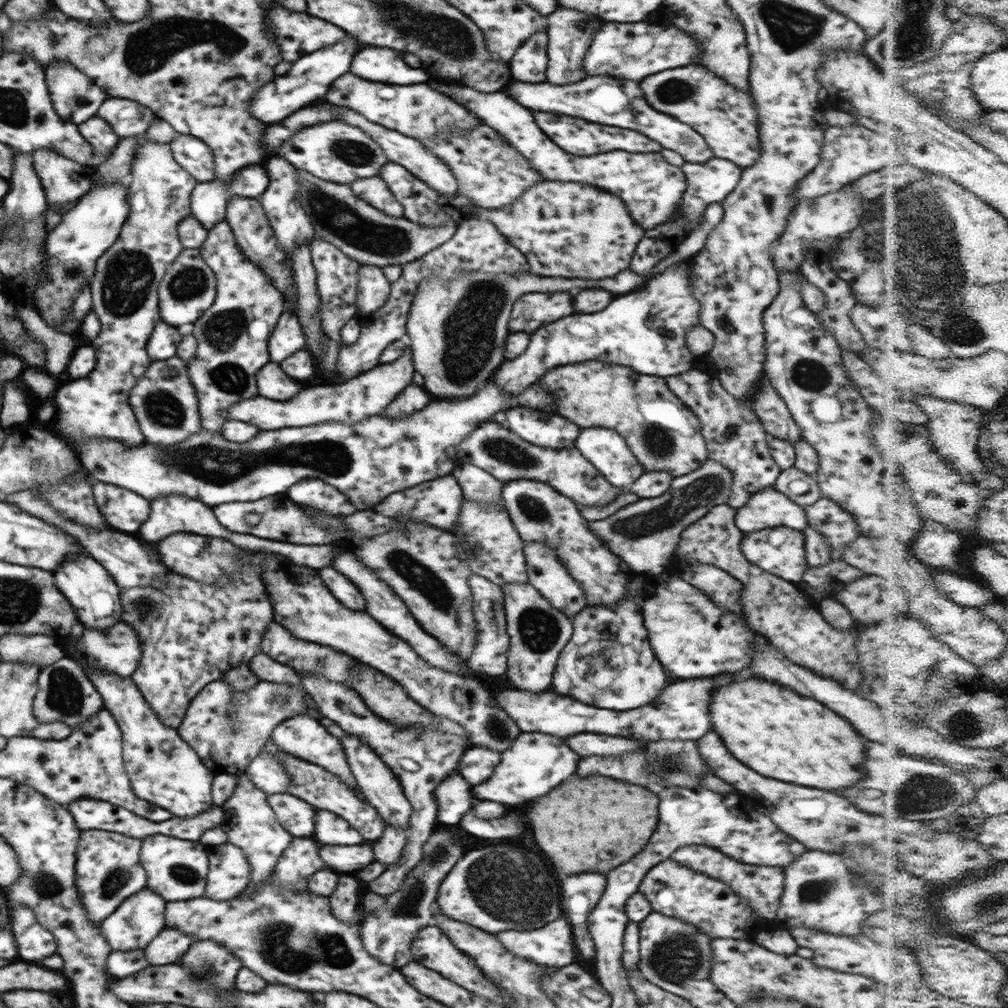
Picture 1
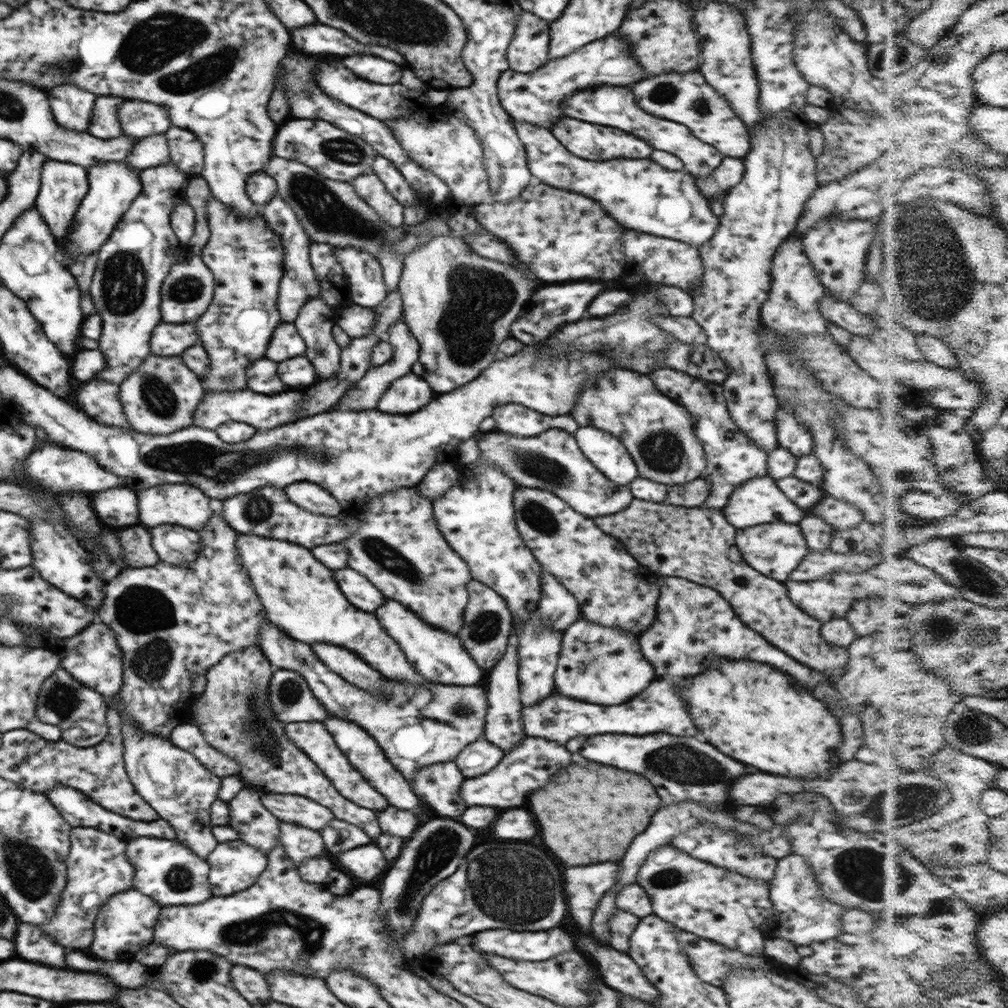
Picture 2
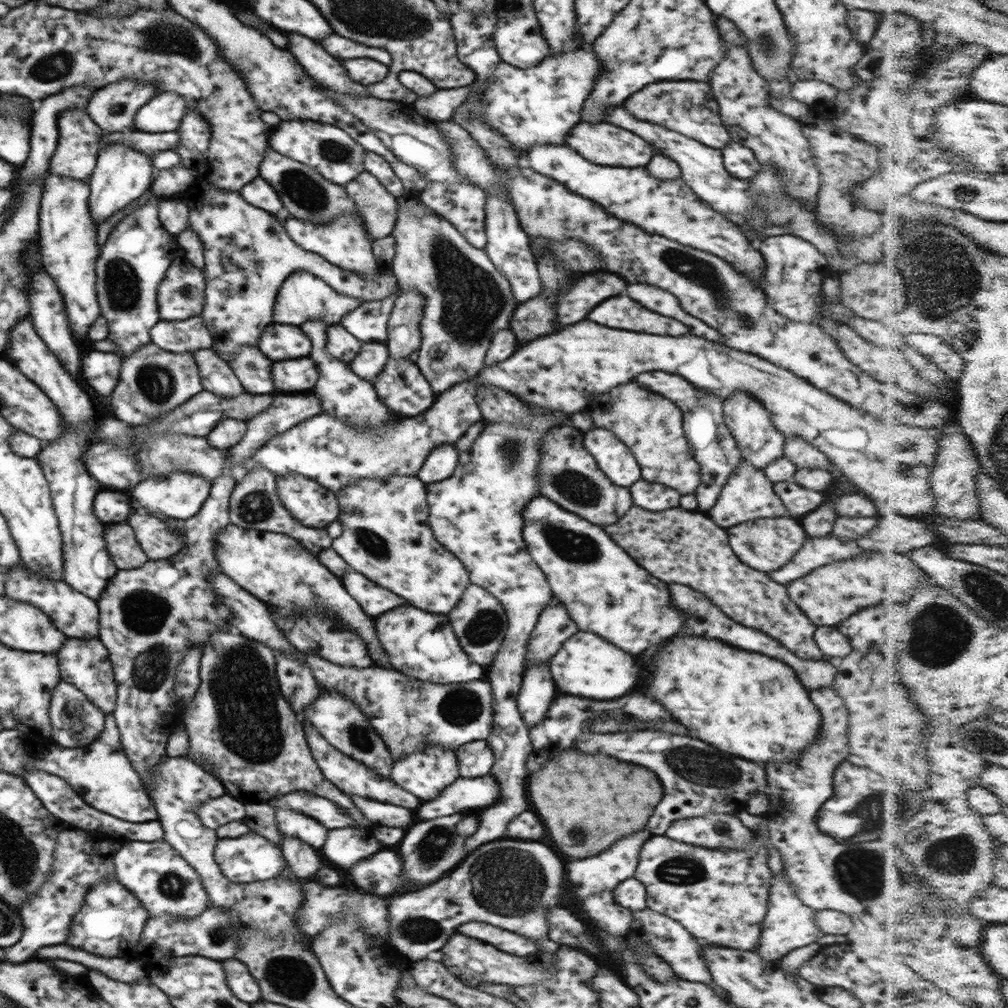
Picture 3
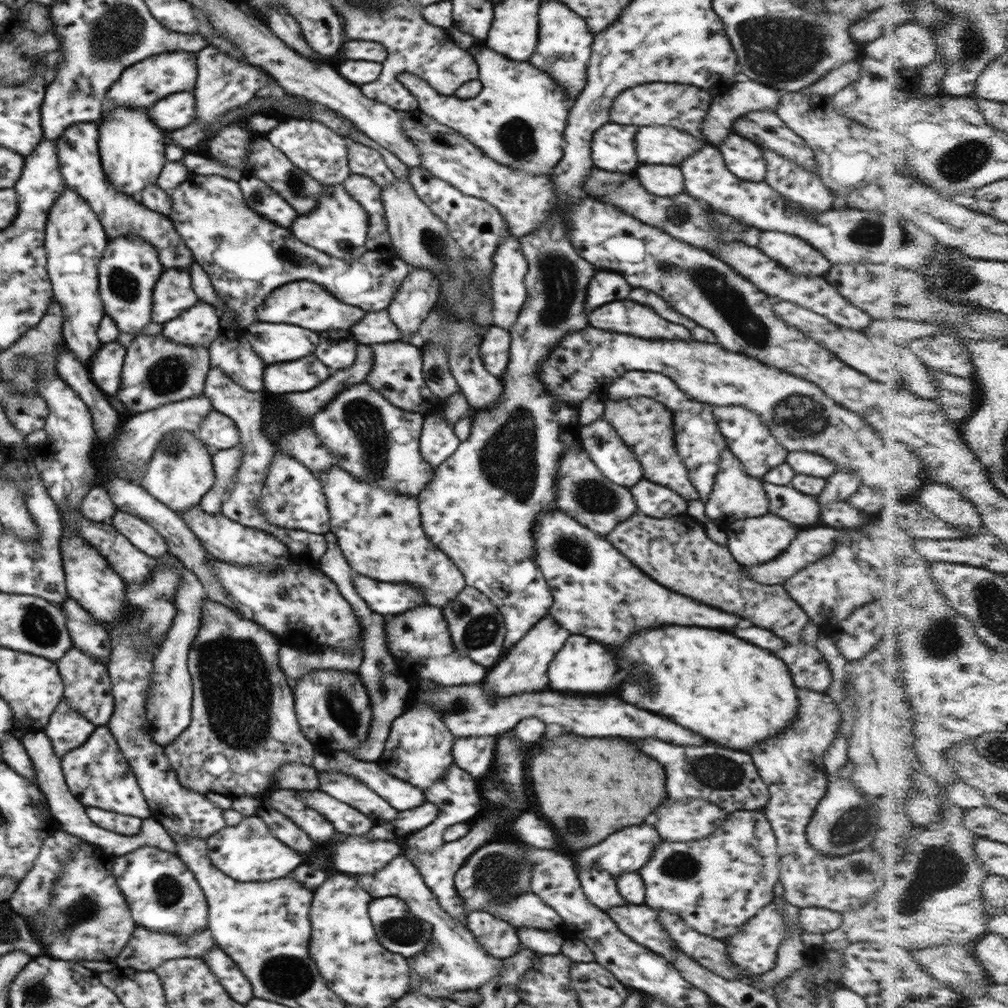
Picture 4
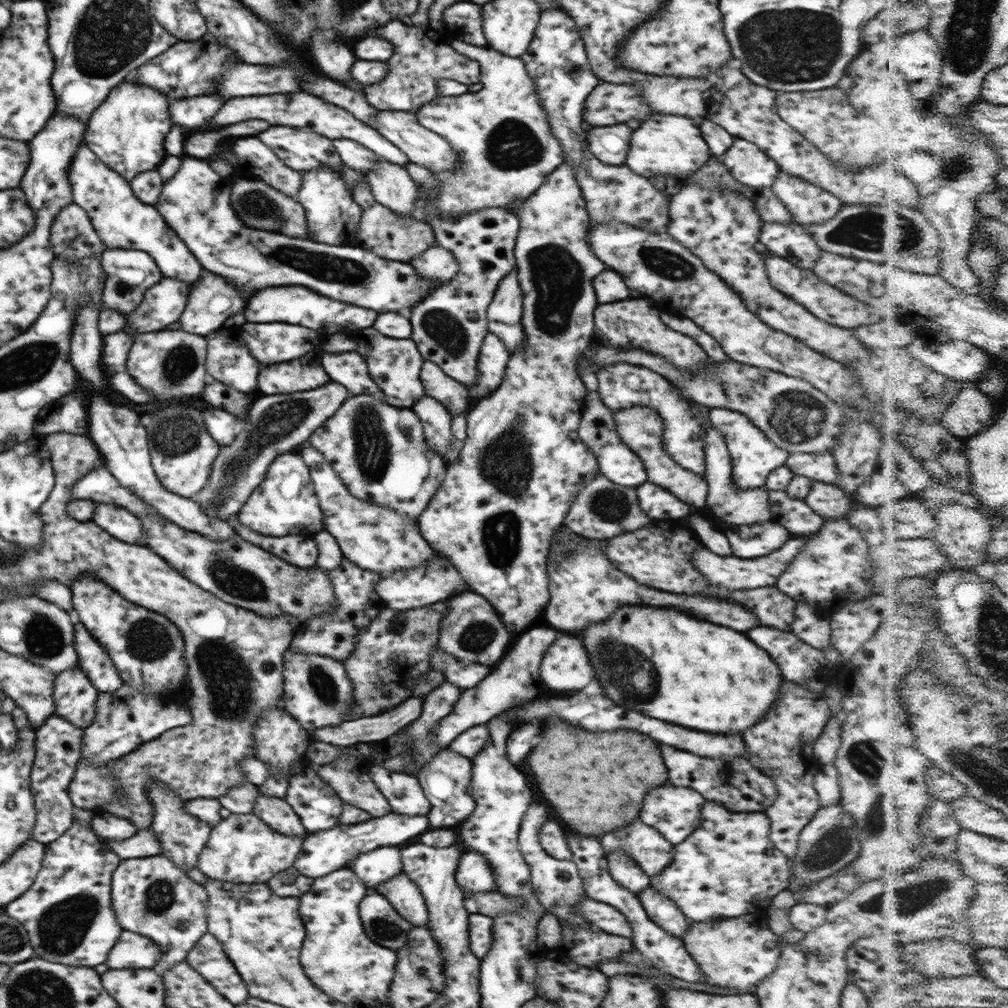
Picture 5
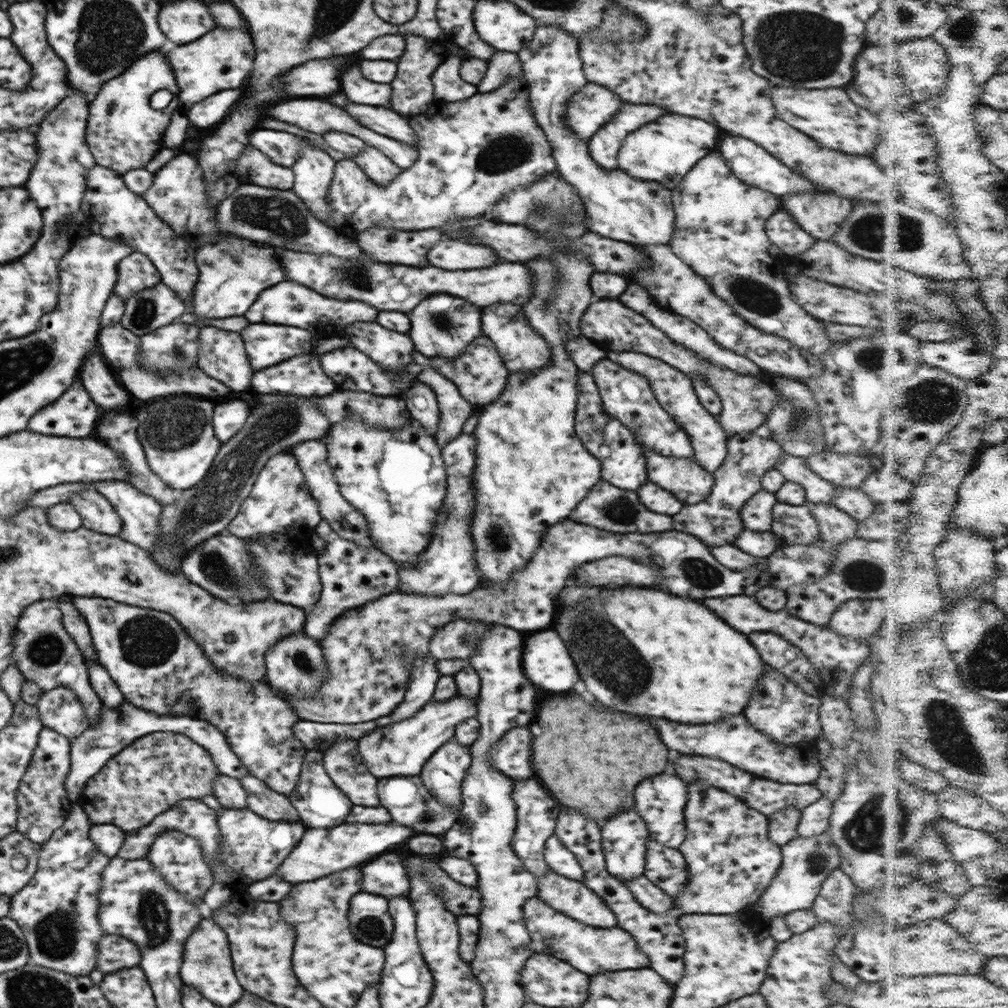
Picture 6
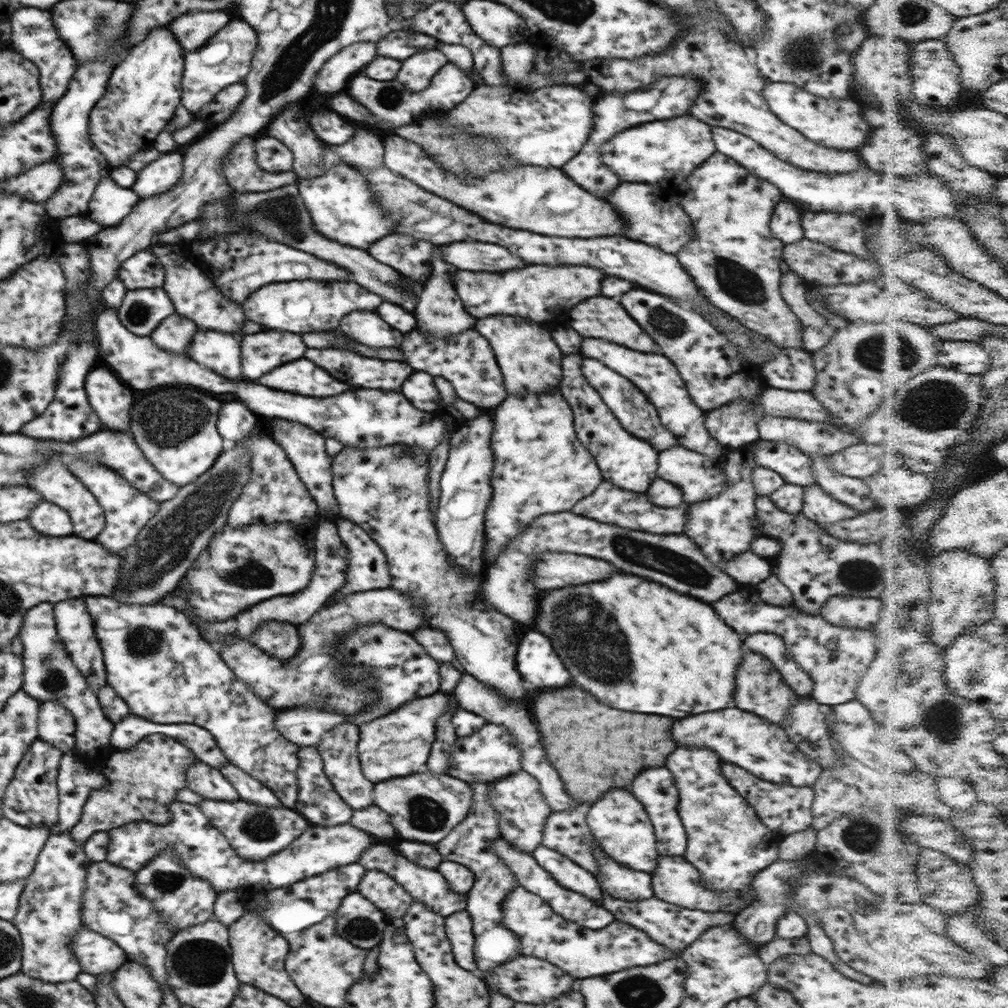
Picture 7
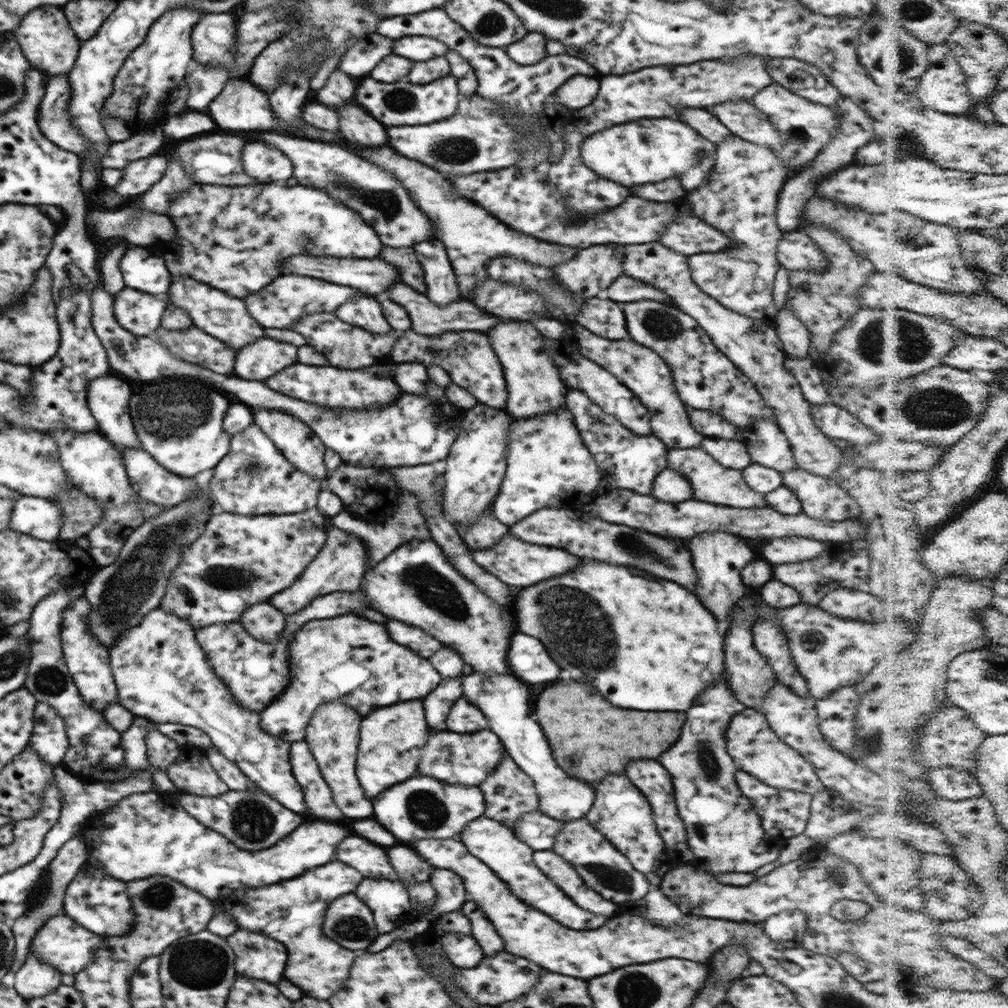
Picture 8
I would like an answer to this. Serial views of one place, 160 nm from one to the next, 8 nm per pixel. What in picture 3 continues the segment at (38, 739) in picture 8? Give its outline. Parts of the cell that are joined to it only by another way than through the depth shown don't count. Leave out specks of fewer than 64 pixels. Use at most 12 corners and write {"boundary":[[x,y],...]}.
{"boundary":[[68,637],[55,654],[61,680],[105,715],[117,684],[99,637]]}

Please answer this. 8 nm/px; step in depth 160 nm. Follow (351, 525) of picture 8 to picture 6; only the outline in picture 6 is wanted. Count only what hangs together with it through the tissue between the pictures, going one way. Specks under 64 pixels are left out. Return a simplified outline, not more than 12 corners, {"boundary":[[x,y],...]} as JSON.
{"boundary":[[333,536],[302,628],[318,644],[349,610],[398,590],[380,549]]}

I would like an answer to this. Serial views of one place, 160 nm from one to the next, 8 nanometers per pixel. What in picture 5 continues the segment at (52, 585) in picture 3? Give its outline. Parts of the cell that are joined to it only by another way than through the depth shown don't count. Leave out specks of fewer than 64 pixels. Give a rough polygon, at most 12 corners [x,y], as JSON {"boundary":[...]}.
{"boundary":[[74,617],[78,664],[99,692],[123,682],[105,648]]}

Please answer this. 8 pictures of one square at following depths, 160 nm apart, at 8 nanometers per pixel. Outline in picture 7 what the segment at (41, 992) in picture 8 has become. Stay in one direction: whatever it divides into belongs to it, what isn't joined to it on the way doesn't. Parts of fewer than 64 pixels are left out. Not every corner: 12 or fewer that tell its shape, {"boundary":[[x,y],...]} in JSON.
{"boundary":[[70,833],[51,834],[12,923],[21,972],[42,982],[82,972],[90,866]]}

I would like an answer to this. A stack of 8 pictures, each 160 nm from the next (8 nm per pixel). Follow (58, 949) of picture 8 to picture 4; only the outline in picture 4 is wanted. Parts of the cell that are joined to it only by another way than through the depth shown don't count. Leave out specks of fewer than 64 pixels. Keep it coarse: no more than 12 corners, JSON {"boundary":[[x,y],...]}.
{"boundary":[[137,927],[113,960],[153,971],[173,958],[218,947],[210,930],[192,937]]}

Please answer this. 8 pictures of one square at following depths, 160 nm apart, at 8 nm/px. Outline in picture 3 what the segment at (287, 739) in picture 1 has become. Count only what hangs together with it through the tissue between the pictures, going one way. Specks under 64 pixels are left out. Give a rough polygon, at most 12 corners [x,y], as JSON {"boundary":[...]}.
{"boundary":[[301,719],[322,774],[344,794],[414,810],[422,801],[336,750]]}

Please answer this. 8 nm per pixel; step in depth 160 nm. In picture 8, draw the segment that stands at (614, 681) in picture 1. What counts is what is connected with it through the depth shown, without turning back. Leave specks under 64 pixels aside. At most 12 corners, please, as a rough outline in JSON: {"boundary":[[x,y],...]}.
{"boundary":[[510,638],[507,662],[528,684],[552,682],[560,668],[540,640]]}

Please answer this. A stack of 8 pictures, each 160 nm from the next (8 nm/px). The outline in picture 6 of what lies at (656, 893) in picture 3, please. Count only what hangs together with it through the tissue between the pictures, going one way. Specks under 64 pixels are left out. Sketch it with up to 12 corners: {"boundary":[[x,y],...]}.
{"boundary":[[688,781],[685,914],[741,914],[782,866],[769,818]]}

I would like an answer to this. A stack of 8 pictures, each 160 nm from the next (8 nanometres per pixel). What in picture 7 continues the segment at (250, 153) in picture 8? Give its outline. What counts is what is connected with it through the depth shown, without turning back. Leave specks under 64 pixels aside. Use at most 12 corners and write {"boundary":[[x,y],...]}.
{"boundary":[[276,138],[256,140],[256,164],[290,172],[292,152]]}

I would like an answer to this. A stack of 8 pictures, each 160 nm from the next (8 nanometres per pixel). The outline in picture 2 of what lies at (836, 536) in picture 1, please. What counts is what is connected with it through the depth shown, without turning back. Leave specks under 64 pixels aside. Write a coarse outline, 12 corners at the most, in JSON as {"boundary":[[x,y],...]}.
{"boundary":[[828,496],[808,513],[824,518],[834,531],[864,519],[855,506]]}

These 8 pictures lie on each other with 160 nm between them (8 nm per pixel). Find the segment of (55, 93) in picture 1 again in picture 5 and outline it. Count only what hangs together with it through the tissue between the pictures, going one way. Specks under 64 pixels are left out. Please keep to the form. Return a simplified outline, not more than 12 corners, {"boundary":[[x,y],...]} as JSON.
{"boundary":[[84,142],[68,180],[107,248],[147,252],[166,278],[203,266],[157,208]]}

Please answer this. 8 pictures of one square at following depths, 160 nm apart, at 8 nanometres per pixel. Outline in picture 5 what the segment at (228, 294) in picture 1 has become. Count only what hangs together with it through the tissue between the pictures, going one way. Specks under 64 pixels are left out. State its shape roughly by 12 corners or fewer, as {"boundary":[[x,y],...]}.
{"boundary":[[182,156],[155,207],[236,286],[310,286],[400,313],[431,292],[410,263],[248,228],[231,186]]}

